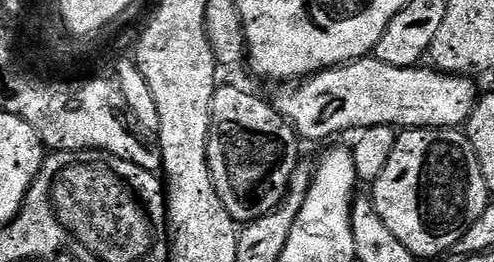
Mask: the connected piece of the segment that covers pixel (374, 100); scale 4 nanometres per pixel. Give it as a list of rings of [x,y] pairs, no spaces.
[[[368,57],[353,59],[339,67],[329,67],[318,71],[294,85],[283,85],[273,98],[273,106],[295,129],[300,140],[331,139],[342,131],[358,132],[364,127],[385,125],[396,129],[459,129],[466,124],[475,108],[477,90],[474,78],[465,75],[447,75],[427,65],[413,67],[394,67],[385,61]]]

